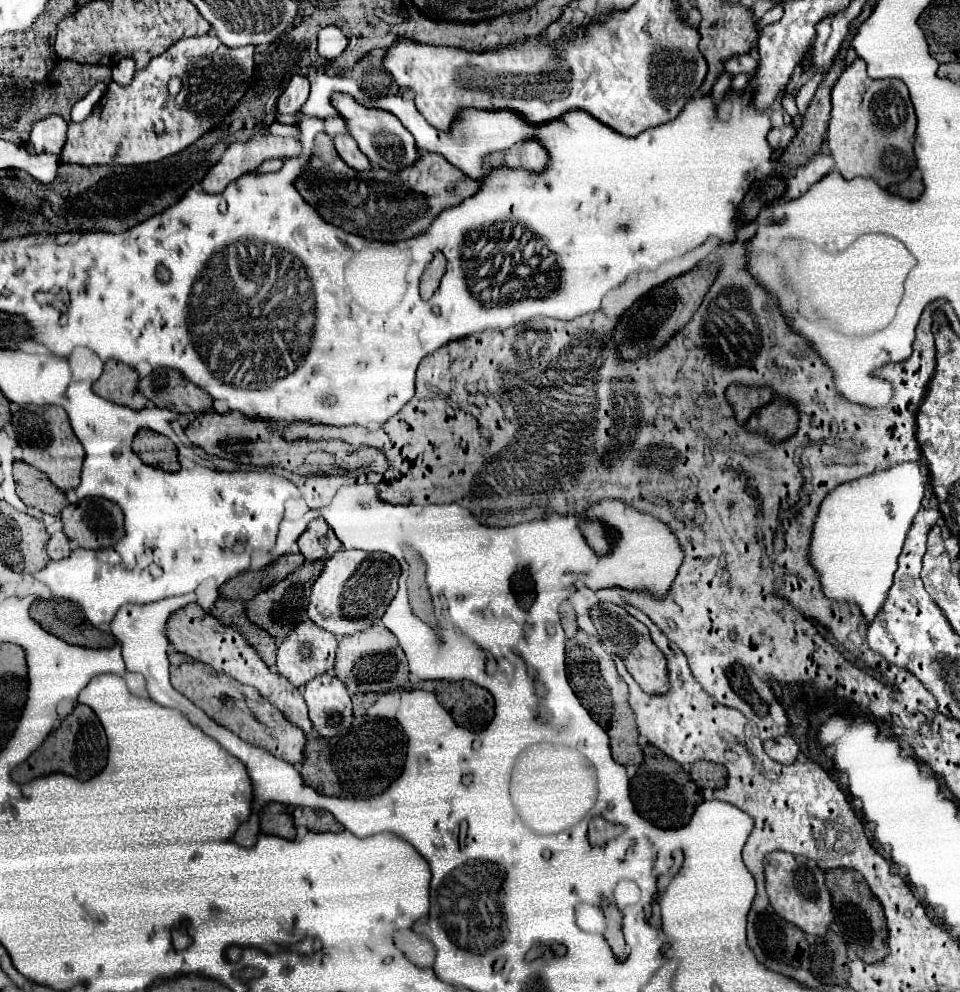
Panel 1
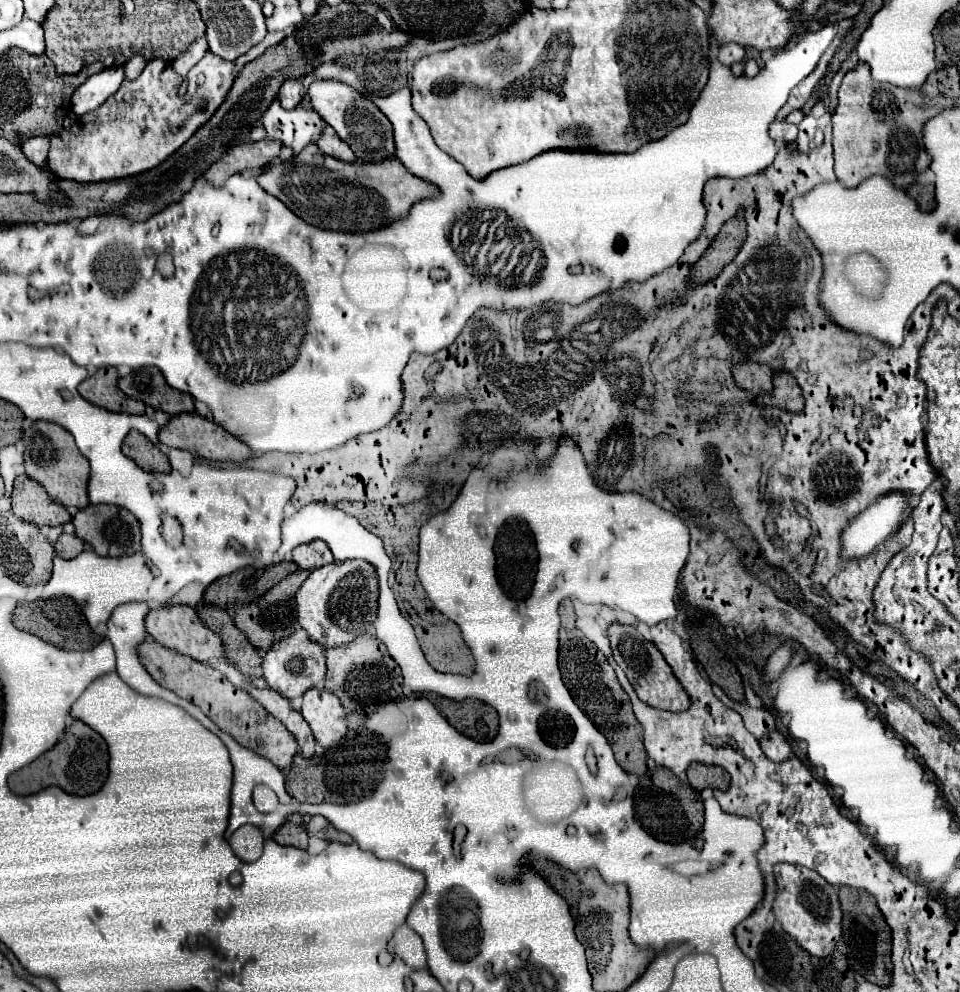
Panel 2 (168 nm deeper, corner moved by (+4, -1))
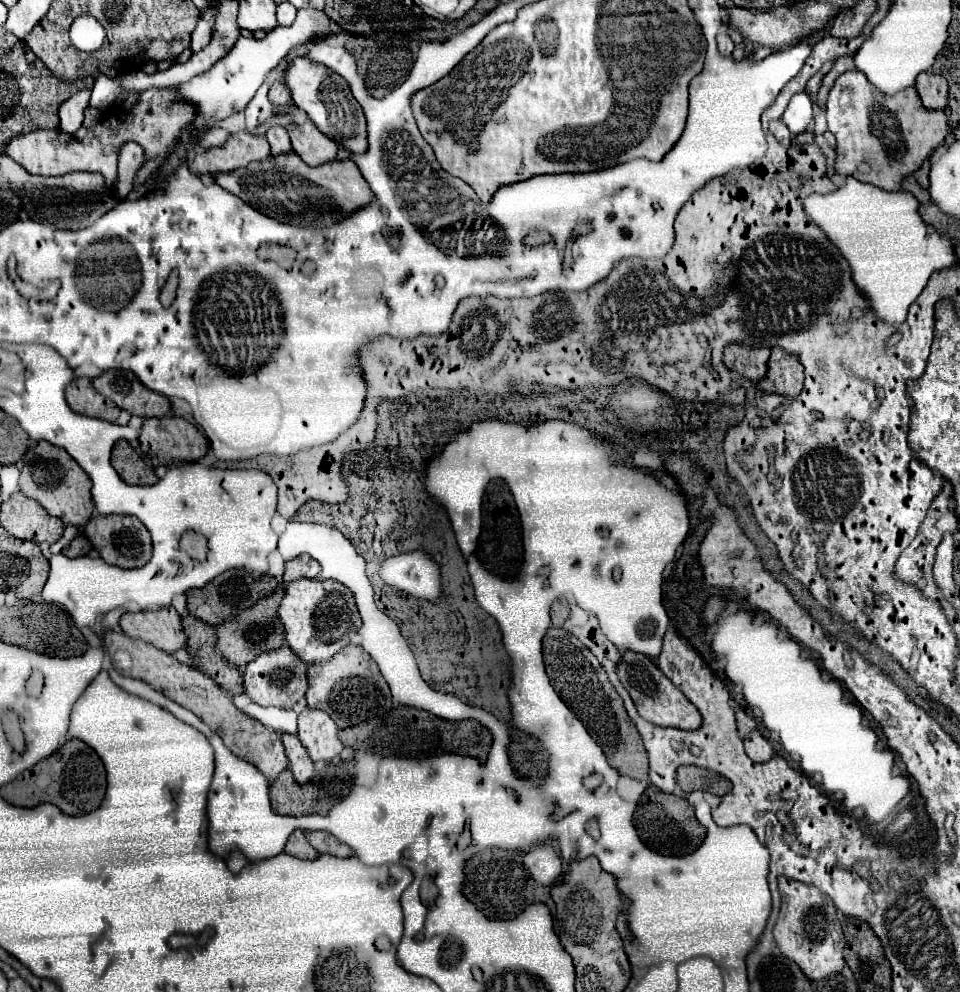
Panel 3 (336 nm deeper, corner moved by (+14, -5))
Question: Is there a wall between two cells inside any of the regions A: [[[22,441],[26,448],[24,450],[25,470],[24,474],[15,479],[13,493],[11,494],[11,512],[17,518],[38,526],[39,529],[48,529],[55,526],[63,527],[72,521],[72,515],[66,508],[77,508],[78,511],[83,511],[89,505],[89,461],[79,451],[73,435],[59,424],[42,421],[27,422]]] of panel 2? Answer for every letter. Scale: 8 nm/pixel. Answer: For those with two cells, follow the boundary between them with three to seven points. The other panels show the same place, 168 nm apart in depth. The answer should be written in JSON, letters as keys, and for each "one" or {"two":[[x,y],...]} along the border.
{"A":{"two":[[24,474],[33,479],[51,500],[60,503],[65,508]]}}

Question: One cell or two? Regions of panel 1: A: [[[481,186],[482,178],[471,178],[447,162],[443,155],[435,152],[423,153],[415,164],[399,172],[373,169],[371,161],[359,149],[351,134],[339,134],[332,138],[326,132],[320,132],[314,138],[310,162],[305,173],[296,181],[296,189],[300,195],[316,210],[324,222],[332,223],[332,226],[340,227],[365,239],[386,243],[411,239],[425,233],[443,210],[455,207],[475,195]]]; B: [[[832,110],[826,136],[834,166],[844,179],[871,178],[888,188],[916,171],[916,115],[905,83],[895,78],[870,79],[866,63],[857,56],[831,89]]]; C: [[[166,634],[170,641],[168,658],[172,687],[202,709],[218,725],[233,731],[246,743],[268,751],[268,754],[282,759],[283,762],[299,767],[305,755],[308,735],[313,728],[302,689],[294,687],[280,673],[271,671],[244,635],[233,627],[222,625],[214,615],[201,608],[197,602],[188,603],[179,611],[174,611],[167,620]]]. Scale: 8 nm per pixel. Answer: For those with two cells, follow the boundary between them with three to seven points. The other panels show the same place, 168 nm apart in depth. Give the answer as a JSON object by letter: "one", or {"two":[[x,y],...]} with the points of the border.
{"A":{"two":[[333,138],[334,149],[352,168],[360,171],[372,169]]},"B":"one","C":{"two":[[170,646],[252,686],[307,735]]}}

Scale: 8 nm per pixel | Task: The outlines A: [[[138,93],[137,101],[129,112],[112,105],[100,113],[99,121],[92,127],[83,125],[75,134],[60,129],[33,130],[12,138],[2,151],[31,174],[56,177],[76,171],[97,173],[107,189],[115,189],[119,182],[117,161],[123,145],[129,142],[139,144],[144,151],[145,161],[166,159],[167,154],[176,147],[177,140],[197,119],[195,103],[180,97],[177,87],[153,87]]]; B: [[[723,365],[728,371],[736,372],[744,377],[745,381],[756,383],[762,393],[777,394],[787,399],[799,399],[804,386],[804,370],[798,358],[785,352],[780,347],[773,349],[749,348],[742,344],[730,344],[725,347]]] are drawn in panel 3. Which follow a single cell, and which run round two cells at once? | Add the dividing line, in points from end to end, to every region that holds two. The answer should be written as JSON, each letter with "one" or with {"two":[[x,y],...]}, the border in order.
{"A":"one","B":{"two":[[770,349],[766,362],[766,373],[756,383]]}}

